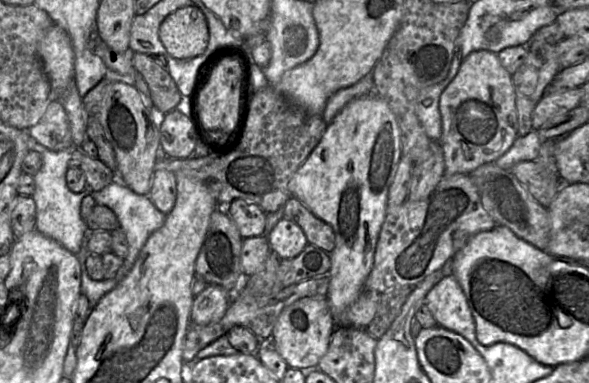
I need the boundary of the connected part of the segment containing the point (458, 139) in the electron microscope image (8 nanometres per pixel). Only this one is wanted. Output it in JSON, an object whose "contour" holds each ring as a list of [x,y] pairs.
{"contour":[[[487,50],[471,52],[461,63],[451,83],[439,100],[442,134],[440,144],[444,157],[444,175],[470,174],[485,163],[496,161],[508,151],[518,136],[518,117],[512,75],[501,65],[498,55]]]}

